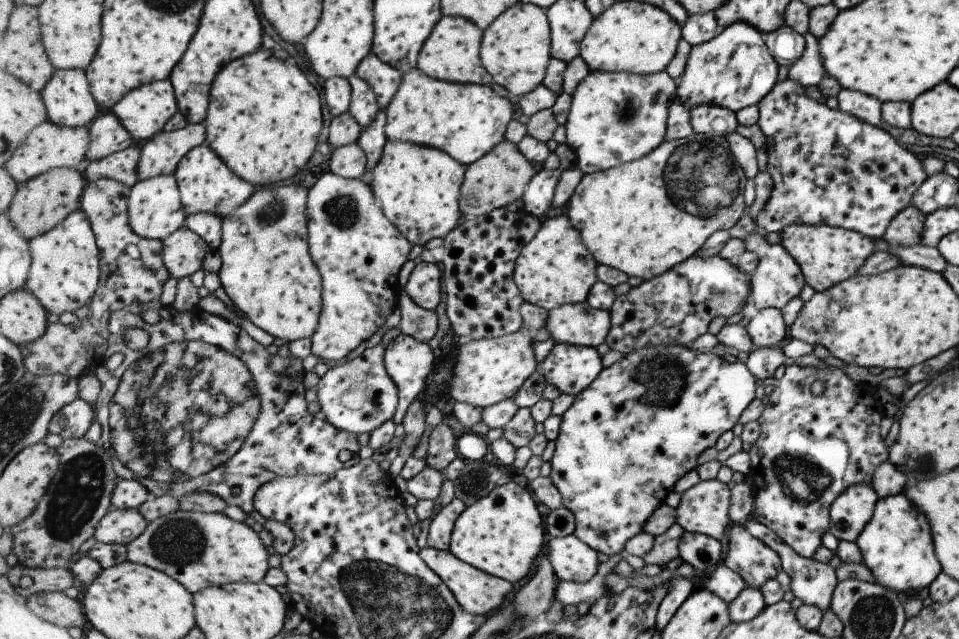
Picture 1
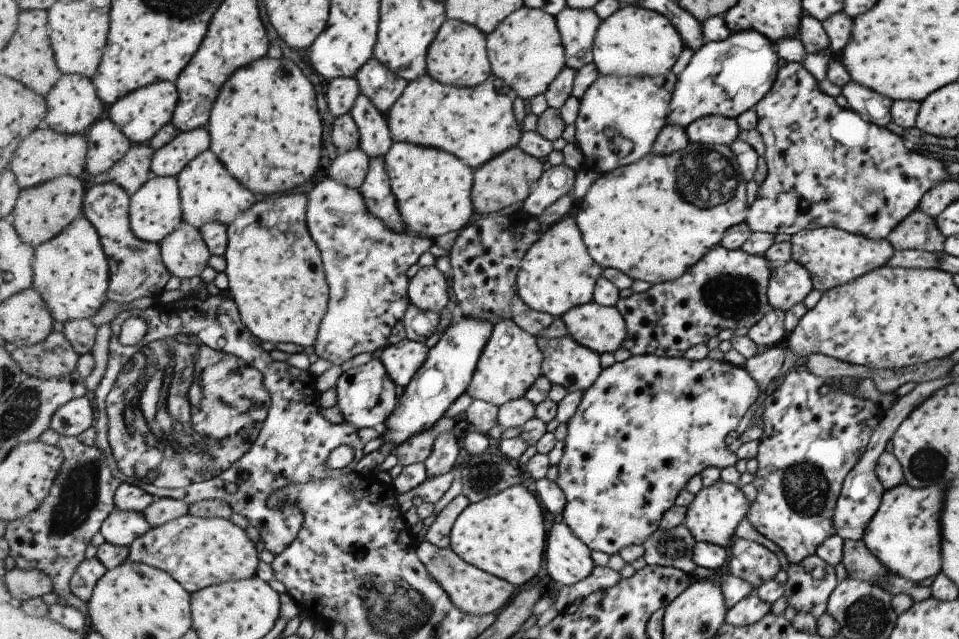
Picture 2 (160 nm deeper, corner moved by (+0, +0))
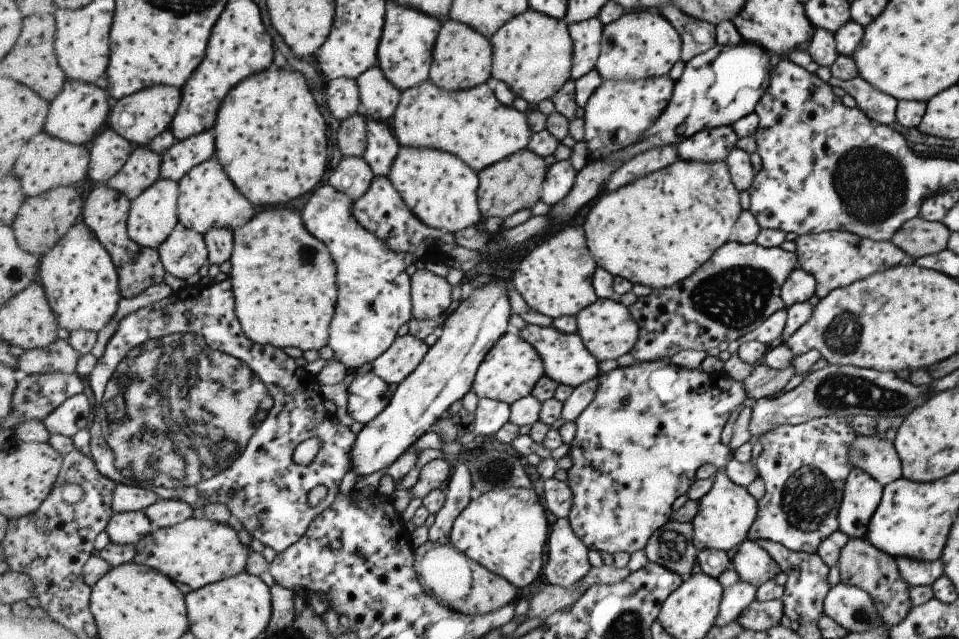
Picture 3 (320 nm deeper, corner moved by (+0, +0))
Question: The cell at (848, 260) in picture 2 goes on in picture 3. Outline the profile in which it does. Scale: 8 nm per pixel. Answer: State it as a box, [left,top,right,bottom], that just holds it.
[794,231,908,299]

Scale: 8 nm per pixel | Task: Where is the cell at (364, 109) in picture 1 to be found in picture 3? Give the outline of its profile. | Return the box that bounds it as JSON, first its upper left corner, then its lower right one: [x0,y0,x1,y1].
[364,120,402,177]

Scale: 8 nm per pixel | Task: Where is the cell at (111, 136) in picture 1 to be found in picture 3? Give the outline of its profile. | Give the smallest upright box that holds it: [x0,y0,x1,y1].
[91,126,135,184]

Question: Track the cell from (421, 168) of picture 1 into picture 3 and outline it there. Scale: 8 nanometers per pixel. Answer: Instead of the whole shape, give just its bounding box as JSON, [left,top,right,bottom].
[388,147,485,233]

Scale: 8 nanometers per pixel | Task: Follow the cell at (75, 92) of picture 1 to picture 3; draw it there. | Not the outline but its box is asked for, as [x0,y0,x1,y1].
[45,80,113,146]

